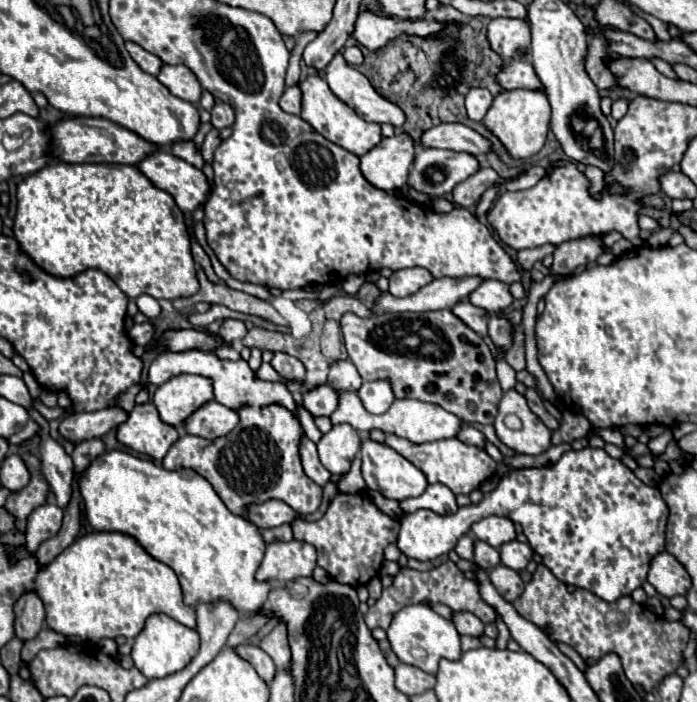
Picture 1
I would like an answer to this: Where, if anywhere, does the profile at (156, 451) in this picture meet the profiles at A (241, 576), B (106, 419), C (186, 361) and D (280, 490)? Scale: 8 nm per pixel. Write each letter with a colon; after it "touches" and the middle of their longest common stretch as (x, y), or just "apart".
A: touches (143, 455)
B: touches (123, 422)
C: apart
D: touches (171, 446)

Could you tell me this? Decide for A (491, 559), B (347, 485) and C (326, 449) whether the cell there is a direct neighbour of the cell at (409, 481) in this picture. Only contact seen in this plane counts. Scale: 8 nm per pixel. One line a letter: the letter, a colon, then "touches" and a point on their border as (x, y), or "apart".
A: apart
B: touches (361, 474)
C: touches (360, 446)

